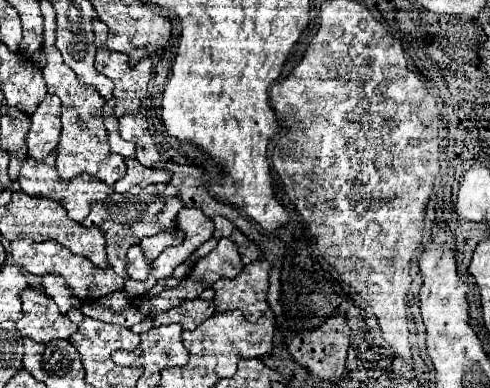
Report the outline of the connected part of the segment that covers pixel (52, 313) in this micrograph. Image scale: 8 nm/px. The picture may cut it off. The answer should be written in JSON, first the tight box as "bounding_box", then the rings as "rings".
{"bounding_box":[16,289,78,343],"rings":[[[38,289],[22,291],[22,319],[16,327],[22,337],[30,337],[38,343],[48,343],[52,339],[70,339],[78,327],[64,313],[58,311],[54,299],[46,297]]]}

